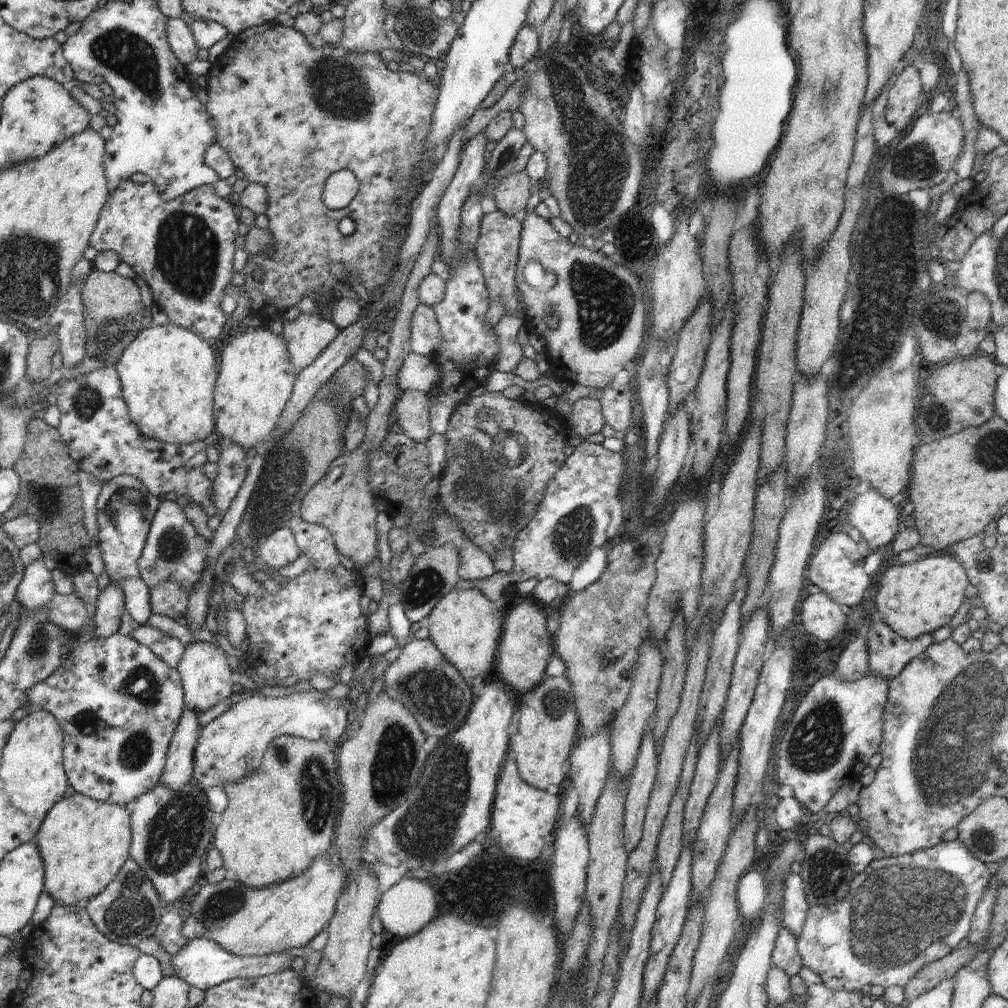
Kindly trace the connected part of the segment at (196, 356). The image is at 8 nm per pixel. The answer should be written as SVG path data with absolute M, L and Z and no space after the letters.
M175 325L151 326L138 333L135 339L127 344L115 364L115 372L119 374L129 415L138 430L151 439L171 445L187 444L203 441L214 432L215 420L213 398L215 382L218 378L214 347L198 333Z

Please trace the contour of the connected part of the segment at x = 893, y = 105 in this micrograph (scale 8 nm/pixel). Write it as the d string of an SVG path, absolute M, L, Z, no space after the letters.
M907 66L899 74L886 98L886 122L897 128L898 132L906 130L912 124L914 114L923 103L923 88L918 69Z

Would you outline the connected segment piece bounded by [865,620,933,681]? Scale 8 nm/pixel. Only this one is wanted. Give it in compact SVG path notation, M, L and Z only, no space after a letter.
M881 620L872 624L865 636L870 677L892 680L902 672L905 664L920 656L932 643L932 635L922 635L914 640L903 639Z

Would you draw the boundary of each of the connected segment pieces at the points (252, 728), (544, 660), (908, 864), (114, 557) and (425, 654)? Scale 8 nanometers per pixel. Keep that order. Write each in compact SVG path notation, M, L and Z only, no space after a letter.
M317 690L287 697L245 697L227 712L201 728L194 753L193 778L202 792L226 783L242 781L262 764L268 745L282 735L309 741L334 742L336 747L349 734L348 712L341 699L329 699Z
M530 597L523 599L517 606L505 609L497 648L495 675L510 689L523 695L543 681L549 658L554 654L553 645L550 632L546 630L544 606Z
M958 840L942 841L929 849L906 853L902 856L874 859L860 874L855 875L852 879L846 897L829 905L809 907L802 932L797 938L797 949L801 963L805 970L810 970L812 974L818 975L820 982L824 986L831 988L832 991L860 992L862 986L866 986L866 984L878 984L882 988L888 988L888 986L904 988L921 968L933 963L935 960L948 956L954 949L962 947L967 942L973 914L978 903L982 900L983 894L989 887L992 876L994 875L990 873L984 863L978 860L971 852L968 852L968 849Z
M118 475L102 485L95 505L99 549L105 571L108 573L109 581L120 587L125 594L125 612L133 618L135 626L144 625L152 614L150 588L140 576L138 559L160 502L137 478Z
M414 639L401 648L399 657L384 671L383 690L391 699L401 702L416 719L421 731L441 740L456 732L469 713L472 692L466 680L430 640Z

